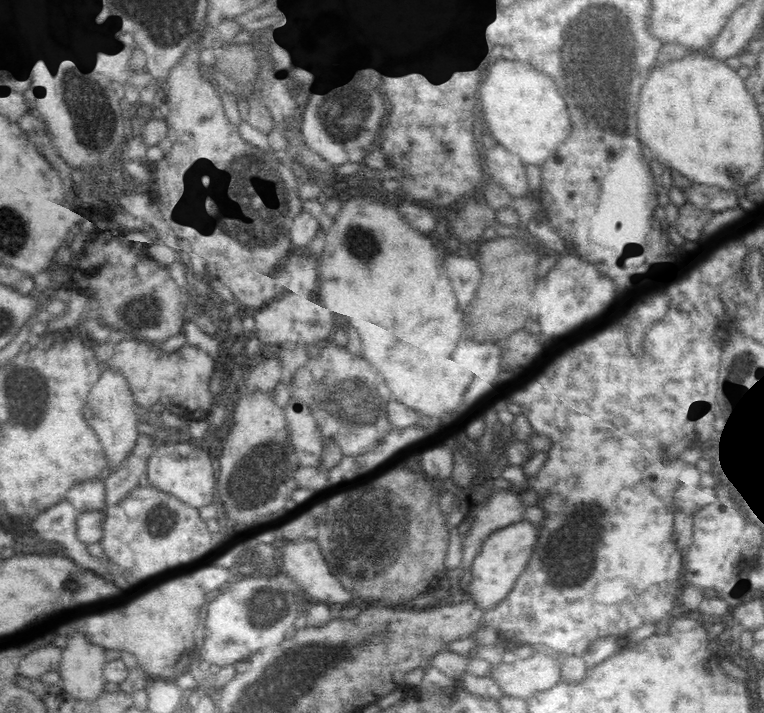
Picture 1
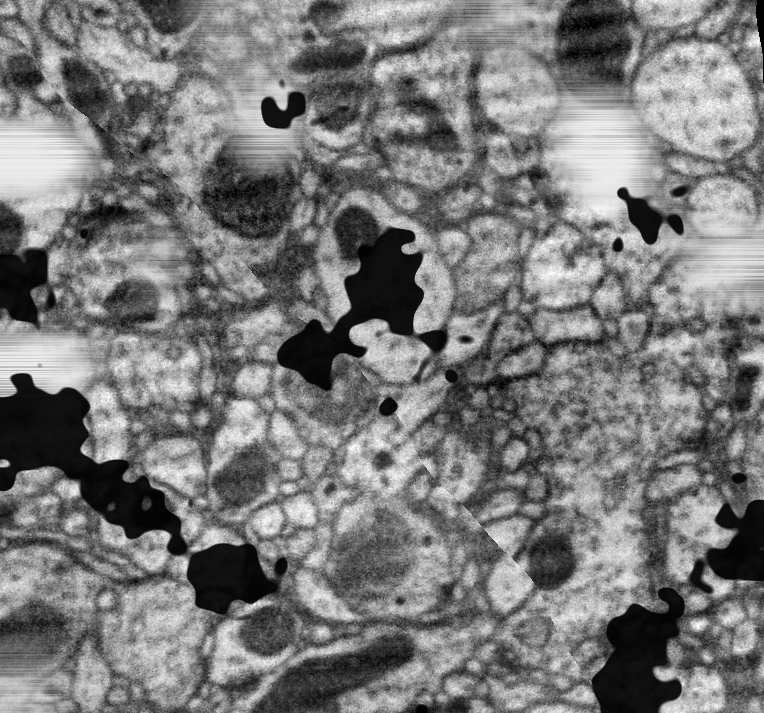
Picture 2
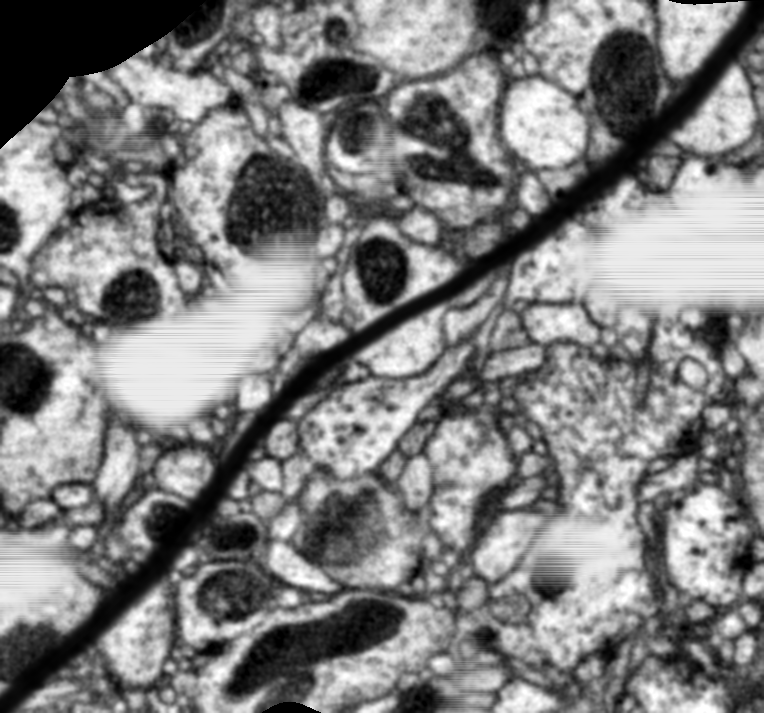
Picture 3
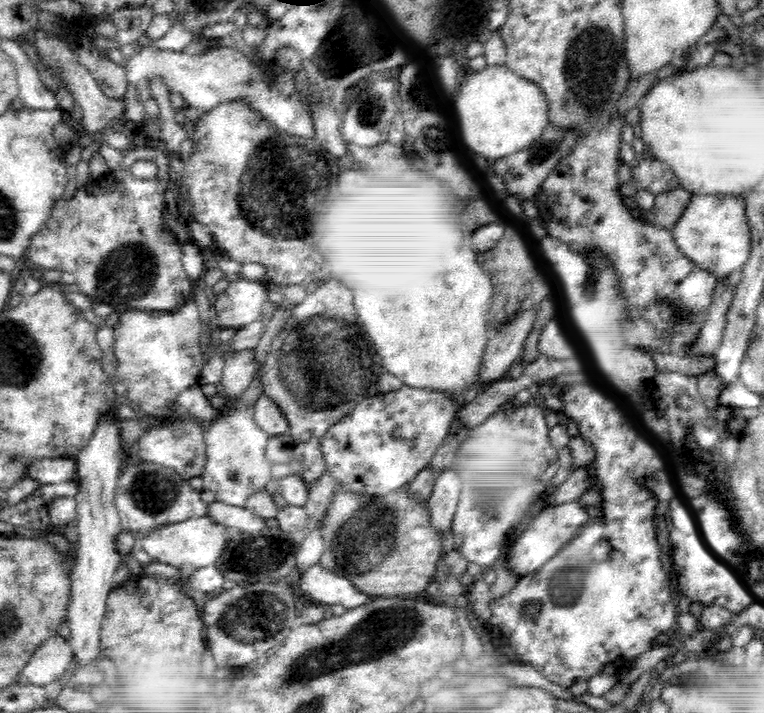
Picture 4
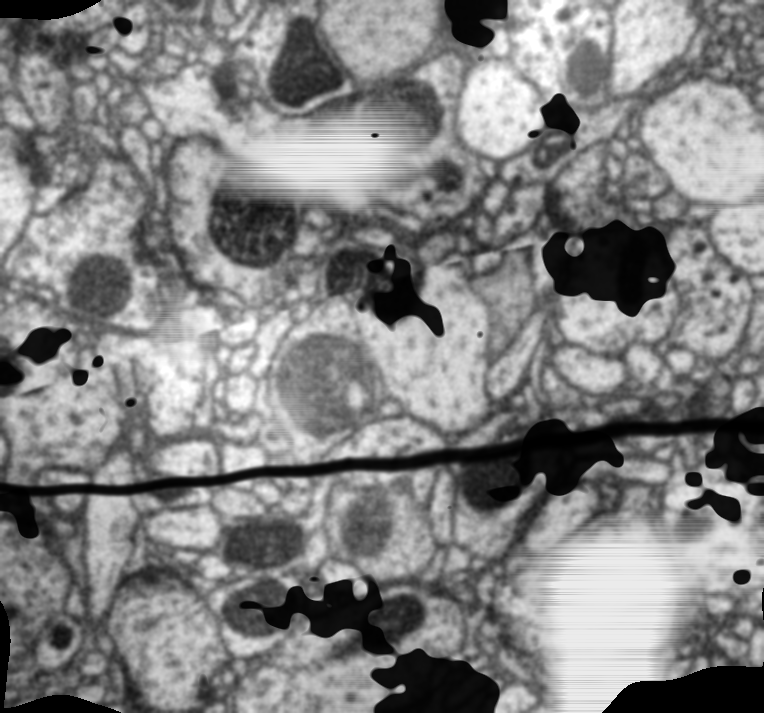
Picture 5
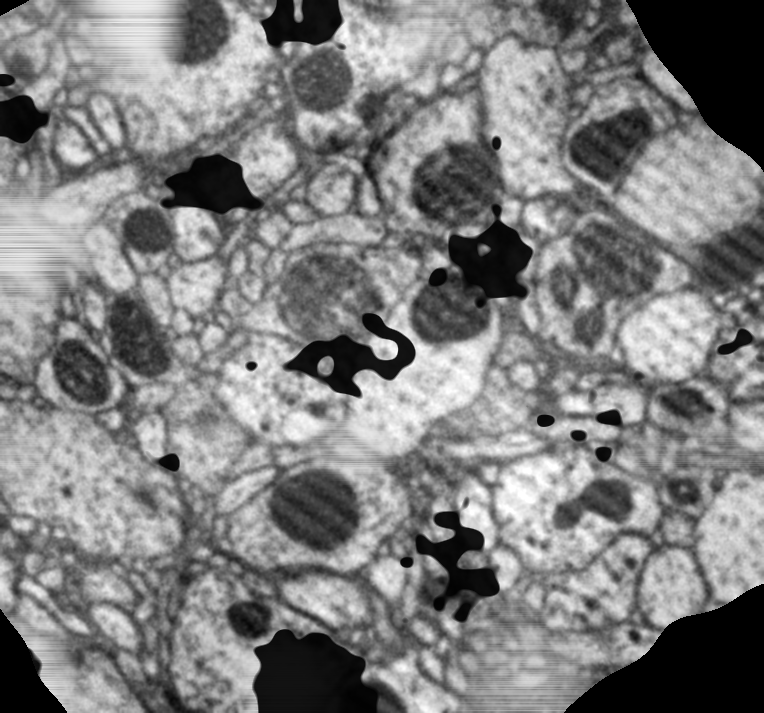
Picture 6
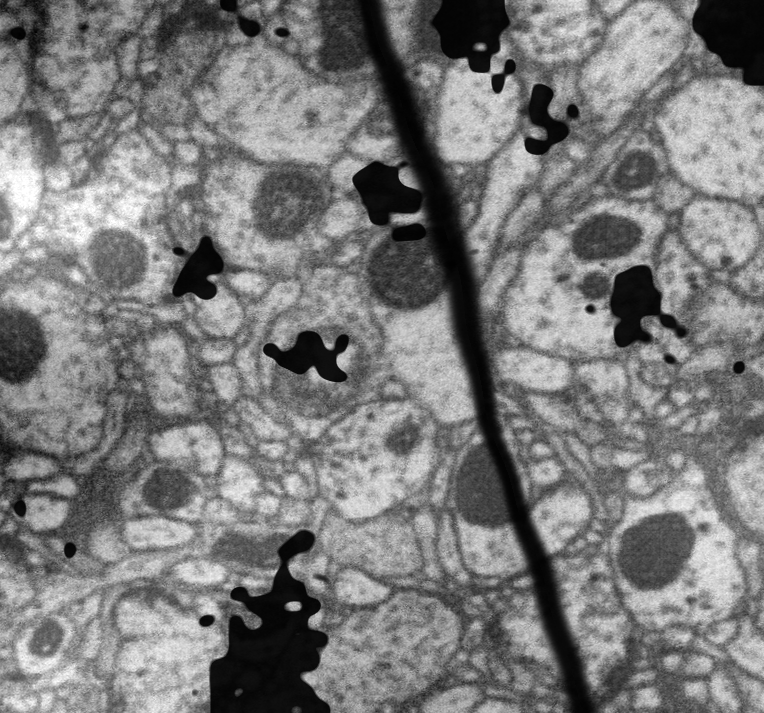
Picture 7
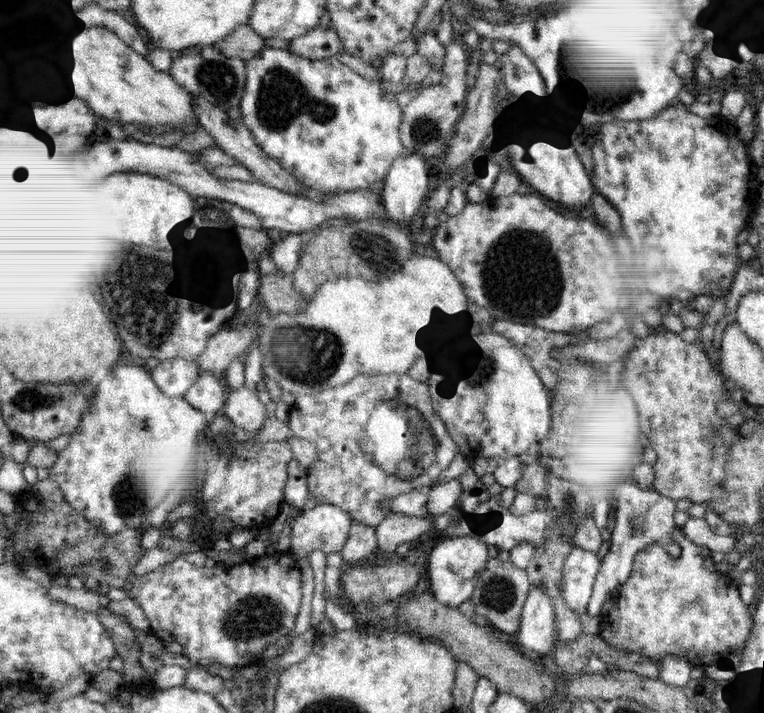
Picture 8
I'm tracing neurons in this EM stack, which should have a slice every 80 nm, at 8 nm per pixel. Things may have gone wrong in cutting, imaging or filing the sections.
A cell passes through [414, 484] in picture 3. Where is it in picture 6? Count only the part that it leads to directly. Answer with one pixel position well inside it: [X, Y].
[248, 484]

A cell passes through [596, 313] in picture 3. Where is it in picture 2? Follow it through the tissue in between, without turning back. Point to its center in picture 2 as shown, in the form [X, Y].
[609, 301]

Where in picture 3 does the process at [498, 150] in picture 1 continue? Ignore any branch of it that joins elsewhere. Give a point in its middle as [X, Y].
[532, 197]

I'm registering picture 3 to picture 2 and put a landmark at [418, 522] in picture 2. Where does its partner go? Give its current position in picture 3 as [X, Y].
[392, 492]

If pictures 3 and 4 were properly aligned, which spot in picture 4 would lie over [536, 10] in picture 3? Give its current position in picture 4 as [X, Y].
[503, 3]

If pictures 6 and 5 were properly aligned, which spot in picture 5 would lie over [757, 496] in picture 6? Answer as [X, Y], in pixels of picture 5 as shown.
[679, 120]

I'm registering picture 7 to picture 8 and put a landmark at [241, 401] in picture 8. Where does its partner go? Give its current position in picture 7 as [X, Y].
[345, 214]

